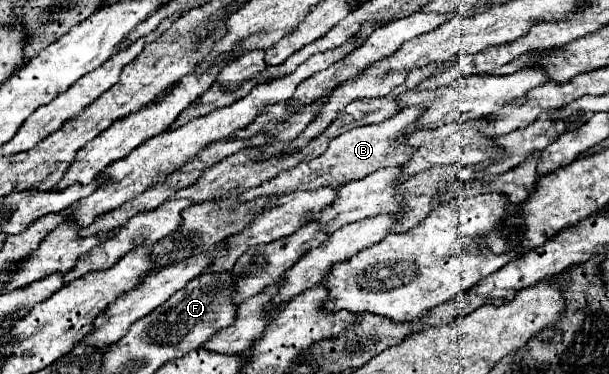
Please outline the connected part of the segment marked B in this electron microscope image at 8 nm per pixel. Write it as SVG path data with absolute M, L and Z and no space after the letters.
M413 105L413 107L405 107L401 109L395 117L377 123L377 125L365 125L365 127L357 127L351 129L339 137L335 137L327 151L321 153L319 157L311 159L311 161L303 161L299 165L295 165L293 169L281 171L277 177L251 187L247 191L241 193L241 201L249 201L261 195L285 195L291 193L293 189L317 189L321 185L345 185L353 179L361 179L381 167L395 167L395 165L403 165L405 161L409 161L413 157L413 147L409 147L405 143L405 139L409 137L407 129L423 115L425 105Z

